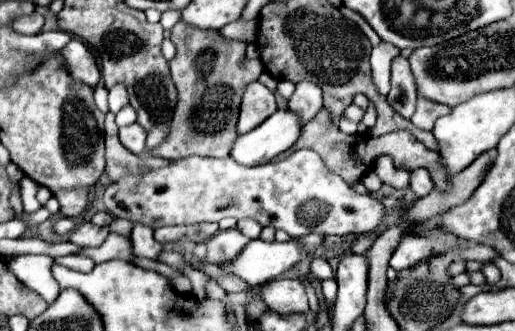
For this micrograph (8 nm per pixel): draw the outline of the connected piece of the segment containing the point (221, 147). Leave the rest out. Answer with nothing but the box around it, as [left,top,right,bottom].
[154,22,264,160]

